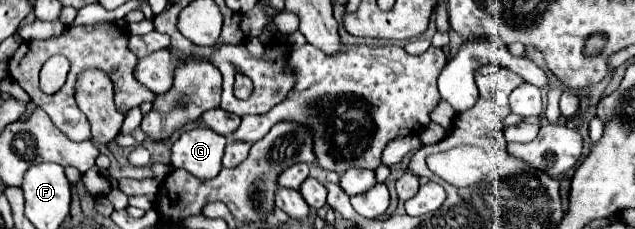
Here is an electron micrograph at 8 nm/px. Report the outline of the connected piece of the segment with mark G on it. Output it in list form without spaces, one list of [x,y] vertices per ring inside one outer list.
[[[195,128],[183,132],[181,138],[171,148],[171,166],[185,168],[199,180],[211,180],[221,170],[225,136],[209,128]]]

